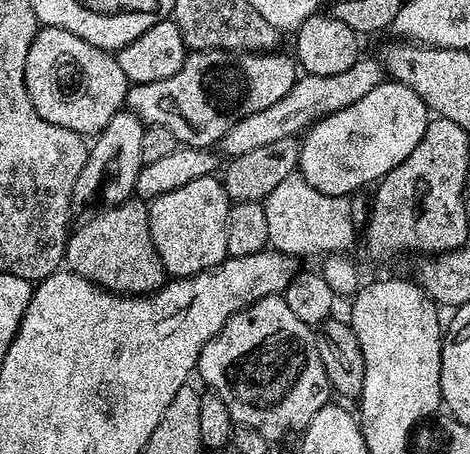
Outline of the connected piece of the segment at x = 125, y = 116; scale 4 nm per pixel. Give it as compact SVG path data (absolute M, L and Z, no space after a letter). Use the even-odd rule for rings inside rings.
M122 109L107 121L107 125L88 144L87 161L75 181L74 204L89 203L96 195L102 195L106 204L125 203L134 198L137 178L143 166L141 146L146 124L128 109Z

